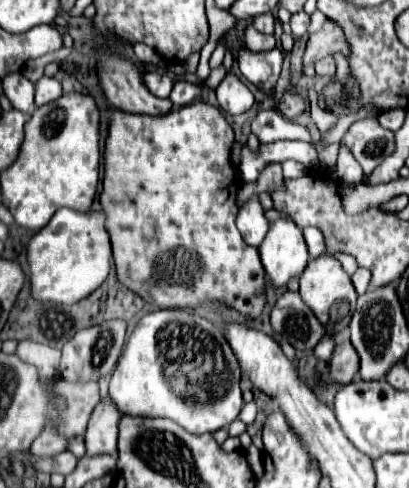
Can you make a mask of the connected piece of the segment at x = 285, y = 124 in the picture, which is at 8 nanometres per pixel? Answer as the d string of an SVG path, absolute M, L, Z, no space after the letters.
M260 110L256 114L256 118L252 120L252 132L260 138L262 144L276 142L276 140L282 140L282 138L304 140L304 142L314 144L310 140L310 134L308 134L306 126L284 120L276 110Z

